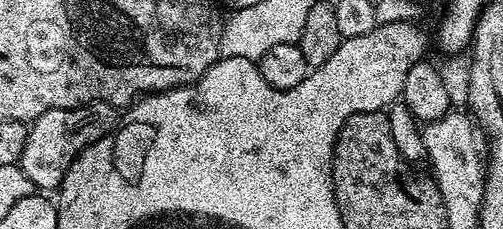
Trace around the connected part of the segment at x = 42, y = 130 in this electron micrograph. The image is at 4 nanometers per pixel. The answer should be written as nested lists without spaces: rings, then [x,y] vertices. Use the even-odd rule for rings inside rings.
[[[93,100],[90,104],[79,104],[76,108],[61,108],[48,110],[40,114],[26,129],[26,141],[20,166],[24,174],[28,174],[28,182],[32,182],[35,189],[61,189],[62,180],[70,163],[76,159],[92,142],[110,135],[116,127],[114,120],[115,105],[106,104],[102,100]]]

